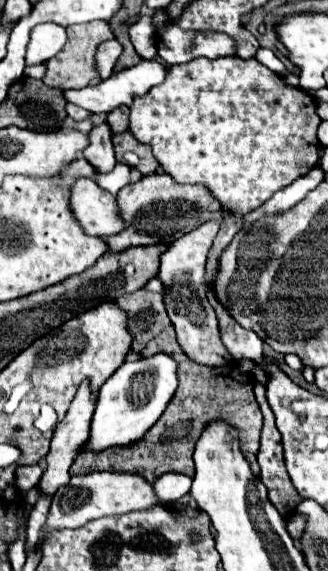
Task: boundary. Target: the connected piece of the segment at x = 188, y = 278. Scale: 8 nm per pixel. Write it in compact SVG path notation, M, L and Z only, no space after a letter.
M207 221L193 229L191 233L179 237L175 243L169 245L169 249L161 255L161 271L159 279L165 283L165 305L167 313L171 317L171 323L175 325L177 331L177 341L183 349L183 353L199 365L209 365L209 367L219 367L231 361L227 355L225 345L221 343L219 329L217 329L217 319L215 311L207 301L207 289L203 283L203 273L205 273L205 261L207 261L207 251L219 231L217 221Z

